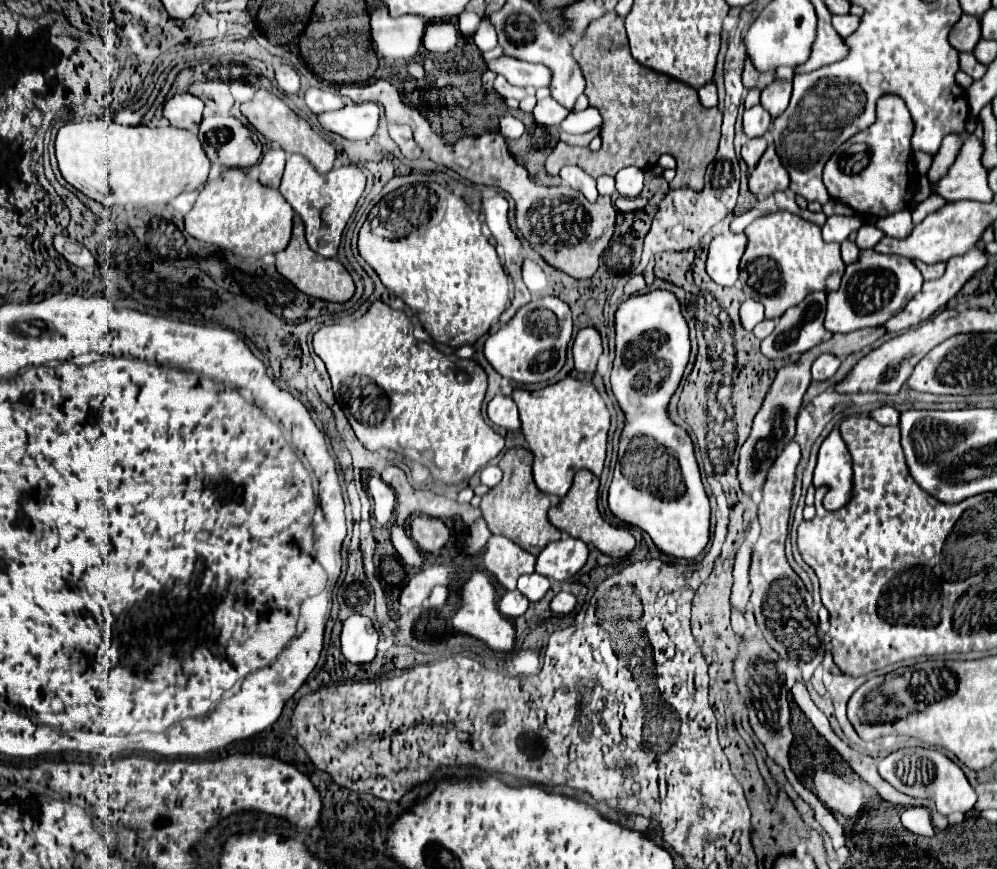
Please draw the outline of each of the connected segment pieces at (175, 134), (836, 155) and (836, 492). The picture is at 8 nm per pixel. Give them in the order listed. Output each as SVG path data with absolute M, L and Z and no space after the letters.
M85 120L77 124L65 124L55 138L55 156L61 176L85 196L101 202L105 208L125 204L167 204L189 188L197 190L209 176L209 158L199 144L198 128L177 130L173 126L149 128L145 126L145 138L139 138L139 126L119 126L113 120Z
M885 94L877 100L875 122L843 142L827 160L823 170L823 182L833 200L839 200L859 214L889 216L911 206L917 190L917 172L911 162L911 114L897 94Z
M833 428L819 448L813 486L829 488L823 498L823 506L831 512L847 506L853 498L853 460L839 428Z

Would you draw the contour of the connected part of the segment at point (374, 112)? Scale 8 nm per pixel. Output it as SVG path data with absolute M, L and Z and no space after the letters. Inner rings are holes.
M373 102L343 106L333 112L323 112L317 116L319 124L347 140L367 140L373 138L379 120L379 108Z

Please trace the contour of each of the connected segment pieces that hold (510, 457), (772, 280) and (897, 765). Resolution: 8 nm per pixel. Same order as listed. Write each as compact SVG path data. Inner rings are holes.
M525 448L507 450L499 460L503 480L481 498L479 508L493 534L503 534L511 538L515 544L519 544L523 550L527 550L529 554L537 556L549 542L561 538L561 532L547 520L547 510L559 504L559 498L539 492L539 488L533 482L531 462L533 462L533 454L529 450Z
M777 210L773 214L765 214L753 220L745 228L745 236L747 236L747 248L739 266L739 280L743 284L743 292L765 306L765 318L773 318L773 320L781 318L787 308L799 304L809 292L815 290L831 292L839 288L845 270L845 264L839 254L839 244L827 244L821 238L821 228L817 224L807 222L801 216L791 214L787 210Z
M903 748L891 752L879 762L879 774L883 776L883 780L887 780L891 786L907 796L933 800L937 804L937 810L945 816L949 816L951 812L969 812L977 802L977 794L967 782L963 770L939 750Z

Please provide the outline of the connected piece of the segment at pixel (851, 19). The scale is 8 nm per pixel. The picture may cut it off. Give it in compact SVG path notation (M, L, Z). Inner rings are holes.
M837 14L833 16L833 26L835 30L841 34L841 36L851 36L861 24L861 18L859 16L853 16L853 14Z

